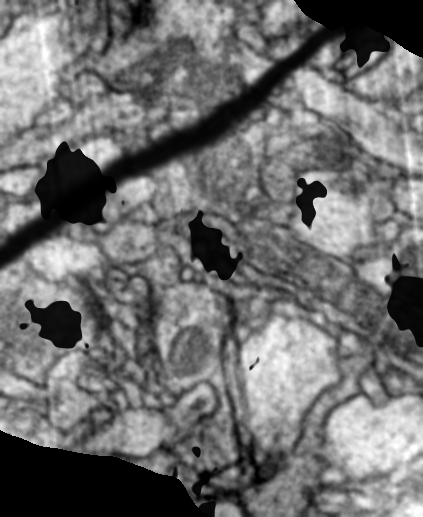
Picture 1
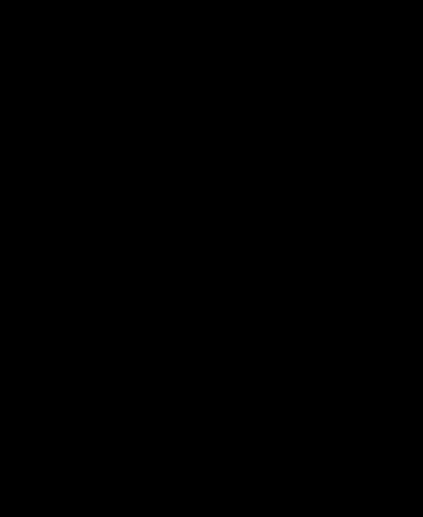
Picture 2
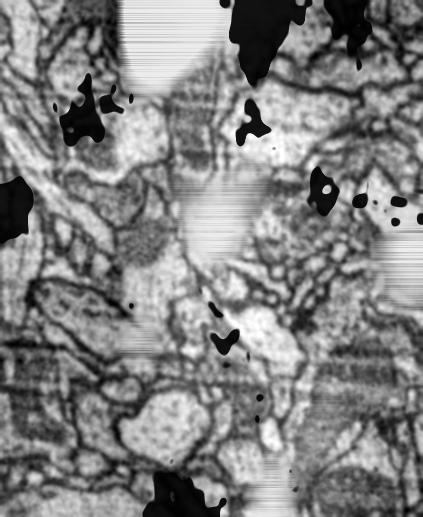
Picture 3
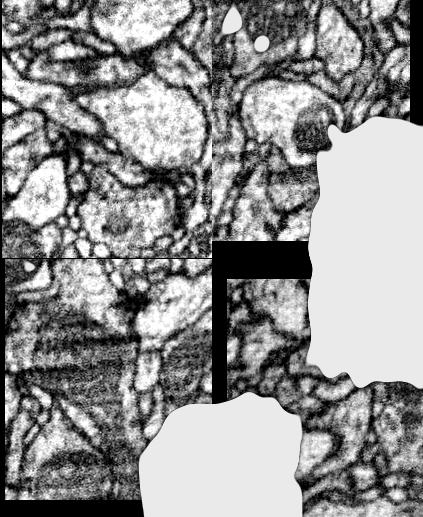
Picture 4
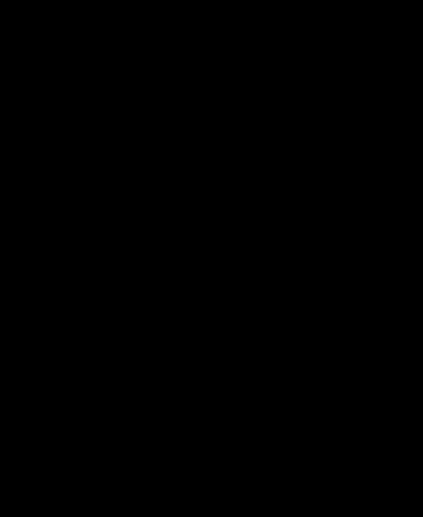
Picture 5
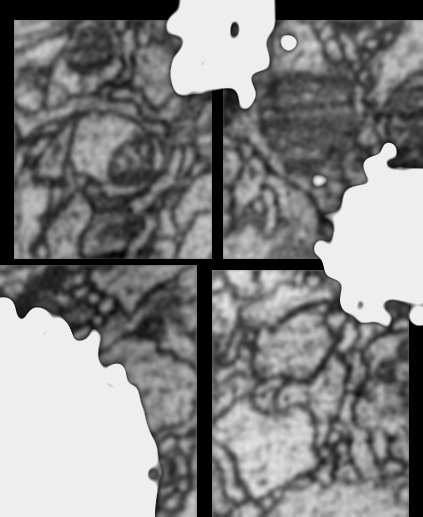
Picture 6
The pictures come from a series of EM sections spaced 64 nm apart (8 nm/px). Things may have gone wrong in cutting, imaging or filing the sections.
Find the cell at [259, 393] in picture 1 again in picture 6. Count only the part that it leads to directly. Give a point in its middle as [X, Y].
[149, 388]

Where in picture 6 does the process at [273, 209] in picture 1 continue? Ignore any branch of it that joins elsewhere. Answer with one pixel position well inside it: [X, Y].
[70, 182]

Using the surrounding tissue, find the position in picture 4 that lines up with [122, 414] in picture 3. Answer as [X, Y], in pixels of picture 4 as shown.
[315, 434]

